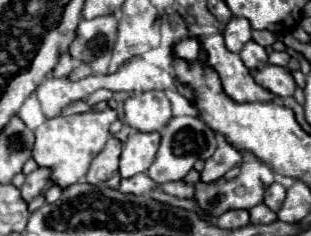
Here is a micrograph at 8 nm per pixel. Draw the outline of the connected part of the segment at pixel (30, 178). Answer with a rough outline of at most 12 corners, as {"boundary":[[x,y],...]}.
{"boundary":[[48,168],[34,170],[20,188],[30,202],[46,188]]}

